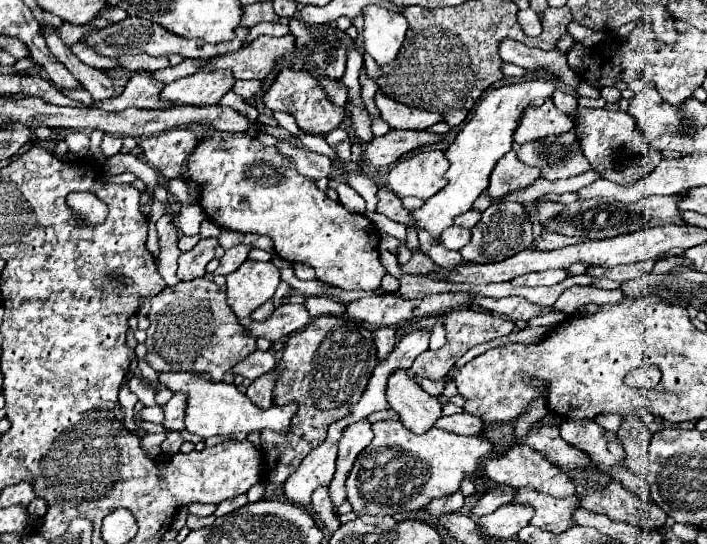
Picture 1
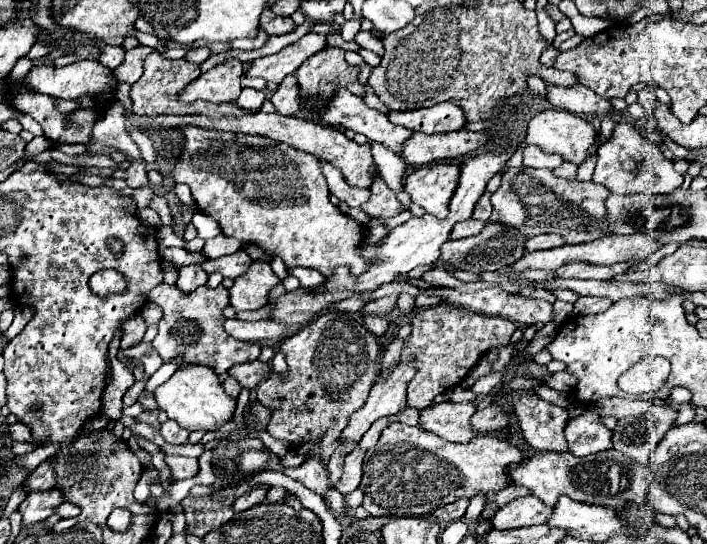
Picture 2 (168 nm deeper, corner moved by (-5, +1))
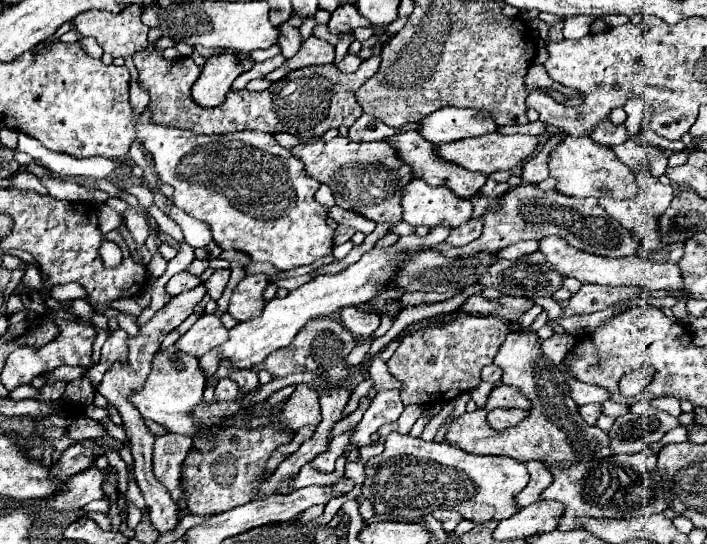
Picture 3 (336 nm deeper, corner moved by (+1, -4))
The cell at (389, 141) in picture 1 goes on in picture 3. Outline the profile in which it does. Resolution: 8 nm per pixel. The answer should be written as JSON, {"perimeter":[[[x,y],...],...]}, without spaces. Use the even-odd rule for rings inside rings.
{"perimeter":[[[488,134],[488,136],[476,136],[476,138],[468,138],[468,140],[458,140],[456,144],[440,144],[438,152],[446,158],[452,160],[454,164],[462,164],[462,168],[472,170],[472,172],[480,172],[490,176],[492,172],[498,170],[512,170],[518,164],[522,164],[524,160],[528,160],[534,150],[538,146],[538,138],[536,136],[522,136],[522,134],[514,134],[514,136],[504,136],[504,134]]]}

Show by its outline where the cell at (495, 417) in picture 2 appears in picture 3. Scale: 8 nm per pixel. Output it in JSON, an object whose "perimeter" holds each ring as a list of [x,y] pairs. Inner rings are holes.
{"perimeter":[[[500,408],[500,410],[488,412],[488,424],[490,424],[494,430],[504,430],[504,428],[516,426],[516,424],[522,422],[528,414],[530,414],[530,410],[516,410],[516,408],[504,410],[504,408]]]}

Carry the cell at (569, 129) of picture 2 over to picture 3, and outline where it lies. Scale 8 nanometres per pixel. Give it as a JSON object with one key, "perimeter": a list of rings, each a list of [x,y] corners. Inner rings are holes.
{"perimeter":[[[588,136],[564,138],[564,142],[554,150],[550,158],[550,176],[556,178],[556,192],[572,198],[600,198],[604,192],[610,198],[624,200],[640,194],[640,186],[636,184],[634,172],[628,166],[624,166],[610,148],[600,148]]]}

